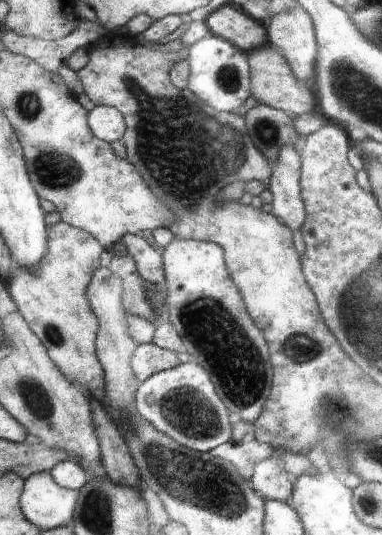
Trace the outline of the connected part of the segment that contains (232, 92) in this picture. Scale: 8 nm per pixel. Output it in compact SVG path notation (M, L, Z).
M209 33L204 39L188 47L189 67L188 91L192 91L200 101L208 103L212 109L236 111L246 97L252 94L252 83L248 83L248 54L232 43Z

